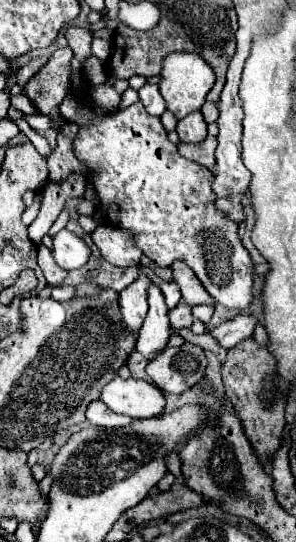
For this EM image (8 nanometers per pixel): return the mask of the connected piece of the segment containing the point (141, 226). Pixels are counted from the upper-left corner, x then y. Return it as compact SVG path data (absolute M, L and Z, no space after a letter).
M71 26L65 30L67 46L73 50L71 62L71 96L75 96L81 108L91 112L91 124L79 126L73 140L73 154L87 170L87 180L93 184L99 206L97 212L109 226L125 228L133 232L135 246L157 266L171 266L175 260L183 260L203 282L205 290L215 298L217 304L225 308L247 308L251 304L251 286L253 286L253 262L249 252L241 244L239 224L231 220L225 212L215 206L215 192L211 188L213 174L211 170L199 166L193 160L185 160L177 154L177 146L167 138L167 132L161 124L161 118L149 116L141 102L121 110L103 112L95 100L89 96L89 80L83 74L83 62L91 56L93 34L85 28Z

